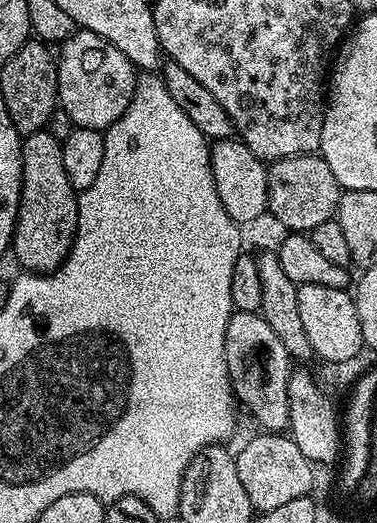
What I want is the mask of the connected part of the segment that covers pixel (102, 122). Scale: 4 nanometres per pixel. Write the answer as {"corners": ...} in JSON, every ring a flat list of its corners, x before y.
{"corners":[[78,29,68,38,68,40,61,42,60,48,57,50,56,60,58,63,58,104,64,110,68,116,72,119,72,123,80,129,96,129,99,131,105,131,109,129,112,123,116,123,116,119,120,119,124,115,124,111,134,98,134,89,138,85,139,74,136,72,134,64,127,59,124,55,124,51,117,49,112,43,108,43,100,35,96,35,92,31,87,29]]}

